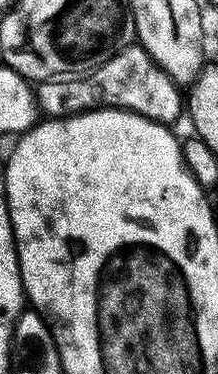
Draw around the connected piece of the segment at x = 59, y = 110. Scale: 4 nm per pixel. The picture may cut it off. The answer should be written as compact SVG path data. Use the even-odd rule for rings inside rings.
M139 45L123 47L118 54L110 57L110 61L106 61L95 71L79 77L61 77L41 82L38 87L38 101L43 110L45 107L47 114L52 117L67 117L97 109L115 109L132 111L135 115L152 119L155 123L172 125L182 115L181 88L152 59L148 50Z

